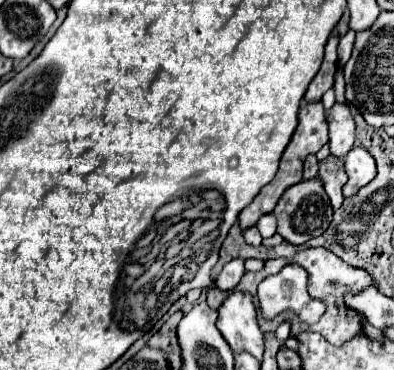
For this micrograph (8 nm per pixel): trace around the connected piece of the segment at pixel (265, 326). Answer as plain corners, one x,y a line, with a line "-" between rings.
282,314
282,316
276,317
272,321
264,320
262,315
258,315
258,326
262,332
275,332
276,328
281,324
282,321
293,320
294,314

